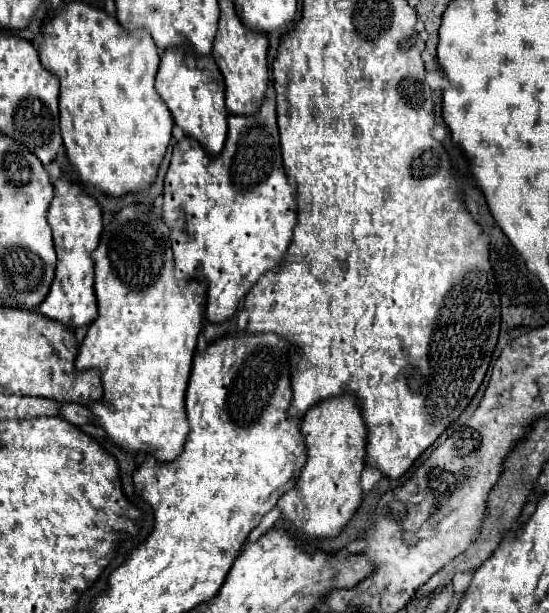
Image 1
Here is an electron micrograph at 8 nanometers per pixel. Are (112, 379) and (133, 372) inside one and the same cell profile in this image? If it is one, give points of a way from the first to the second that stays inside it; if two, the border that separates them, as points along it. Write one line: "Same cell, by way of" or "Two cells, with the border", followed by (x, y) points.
Same cell, by way of (111, 387)

